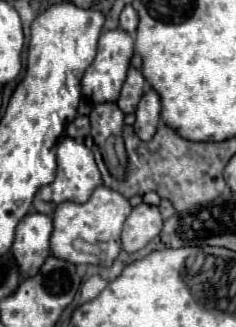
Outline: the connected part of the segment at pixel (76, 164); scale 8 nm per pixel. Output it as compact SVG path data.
M66 136L66 138L60 140L58 150L56 150L56 162L58 162L58 170L56 170L54 182L48 184L48 186L44 186L36 194L36 198L34 198L36 212L52 214L58 204L68 202L68 200L72 200L72 202L86 202L90 198L90 194L94 192L94 188L102 184L101 173L98 166L96 166L92 152L84 144L76 142L74 138Z

